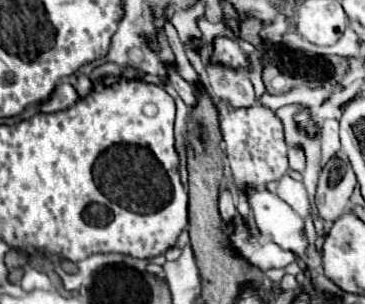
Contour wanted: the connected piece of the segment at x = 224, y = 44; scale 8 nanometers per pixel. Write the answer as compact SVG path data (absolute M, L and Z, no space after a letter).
M226 37L216 39L216 49L214 49L212 59L222 61L222 63L232 65L232 67L244 67L246 65L246 53L240 49L238 41L226 39Z

